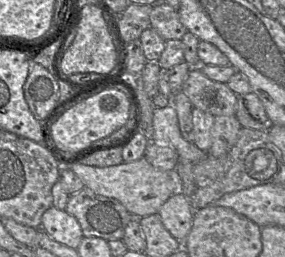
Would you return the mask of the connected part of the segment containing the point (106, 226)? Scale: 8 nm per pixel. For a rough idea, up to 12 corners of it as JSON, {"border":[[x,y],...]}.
{"border":[[84,187],[65,211],[85,237],[122,240],[136,217]]}

